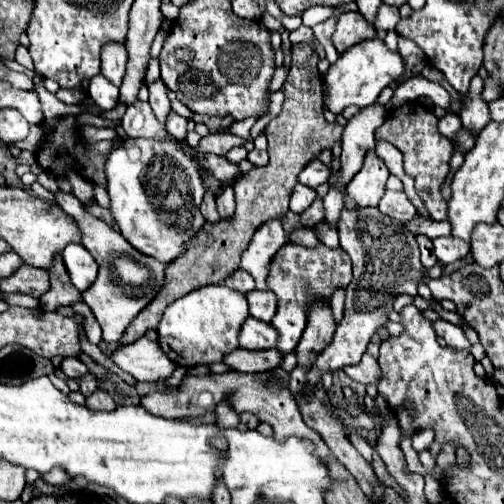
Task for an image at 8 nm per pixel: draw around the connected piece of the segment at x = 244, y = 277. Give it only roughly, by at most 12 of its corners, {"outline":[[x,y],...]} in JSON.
{"outline":[[236,270],[224,280],[232,290],[248,294],[256,288],[246,270]]}

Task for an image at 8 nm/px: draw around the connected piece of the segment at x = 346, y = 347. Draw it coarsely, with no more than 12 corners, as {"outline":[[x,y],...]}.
{"outline":[[378,208],[342,210],[354,264],[344,318],[308,372],[358,364],[400,294],[428,282],[416,236]]}

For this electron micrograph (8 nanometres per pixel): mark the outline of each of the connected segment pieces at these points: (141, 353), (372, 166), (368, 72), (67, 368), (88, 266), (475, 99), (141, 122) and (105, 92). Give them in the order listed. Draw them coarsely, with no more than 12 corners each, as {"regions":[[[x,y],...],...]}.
{"regions":[[[140,338],[112,358],[138,382],[166,380],[176,370],[158,342]],[[368,150],[348,184],[360,208],[378,206],[390,170]],[[380,38],[340,54],[324,76],[324,108],[372,106],[402,72]],[[64,358],[60,370],[68,378],[82,378],[88,366],[78,358]],[[82,244],[62,252],[72,284],[84,292],[96,280],[98,264]],[[484,80],[470,84],[458,116],[478,134],[490,122],[488,104],[480,98]],[[148,102],[128,106],[122,128],[130,138],[174,140]],[[102,74],[90,78],[88,96],[104,110],[118,104],[118,86]]]}

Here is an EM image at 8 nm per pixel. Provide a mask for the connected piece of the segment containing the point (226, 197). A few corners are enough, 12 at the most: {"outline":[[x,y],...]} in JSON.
{"outline":[[230,186],[216,198],[220,218],[230,218],[236,210]]}

